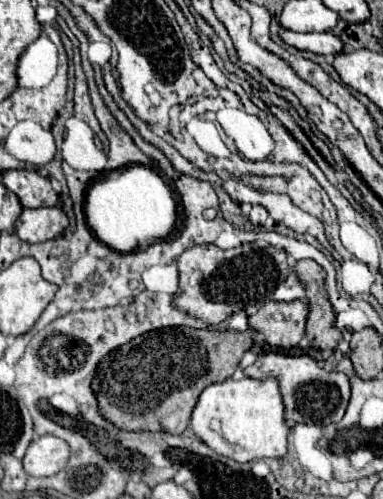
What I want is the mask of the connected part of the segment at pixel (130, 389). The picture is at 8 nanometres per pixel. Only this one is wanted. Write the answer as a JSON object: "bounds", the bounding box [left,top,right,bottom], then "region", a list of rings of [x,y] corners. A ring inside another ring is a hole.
{"bounds":[91,328,257,434],"region":[[[163,328],[133,338],[125,346],[119,346],[115,352],[111,350],[97,364],[91,388],[99,404],[99,414],[119,430],[127,430],[127,432],[149,430],[149,432],[181,434],[189,426],[191,412],[197,404],[197,398],[201,396],[201,390],[205,390],[205,386],[211,386],[213,382],[223,382],[225,378],[233,376],[243,352],[253,346],[255,334],[257,332],[251,328],[247,332]]]}

